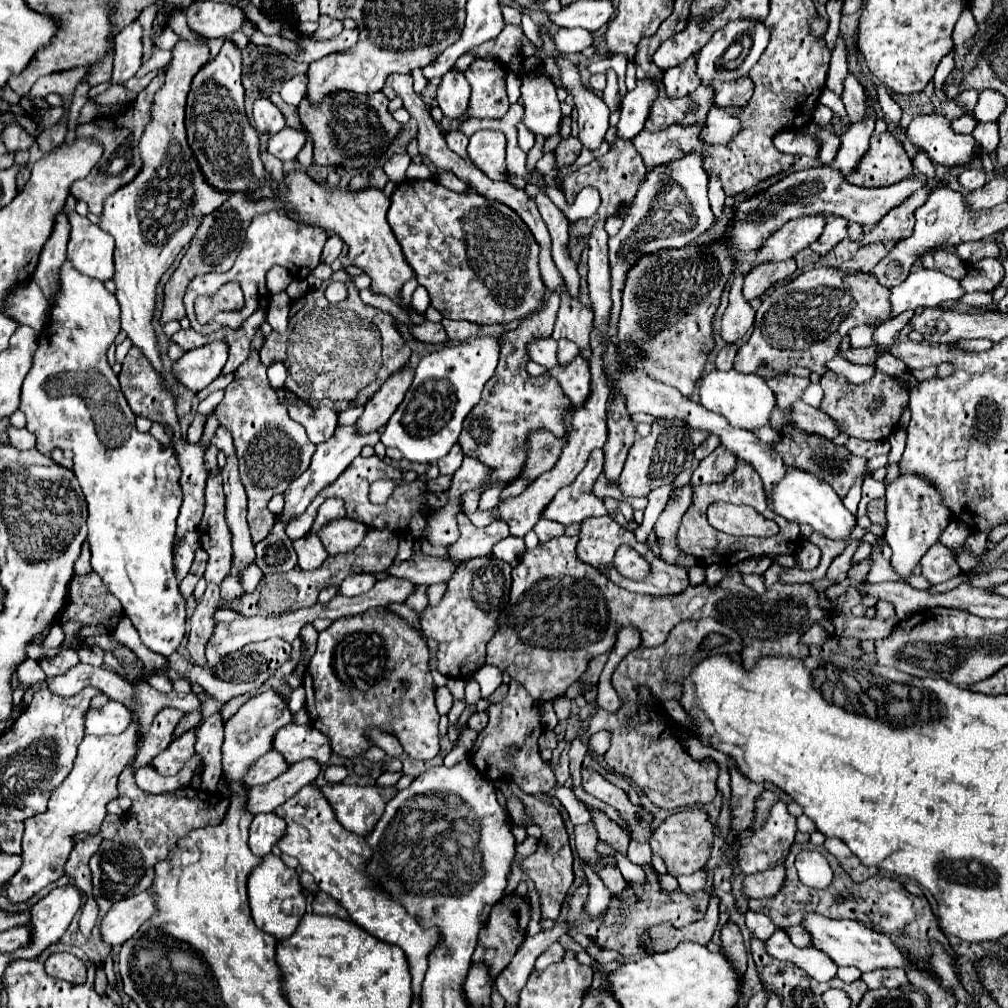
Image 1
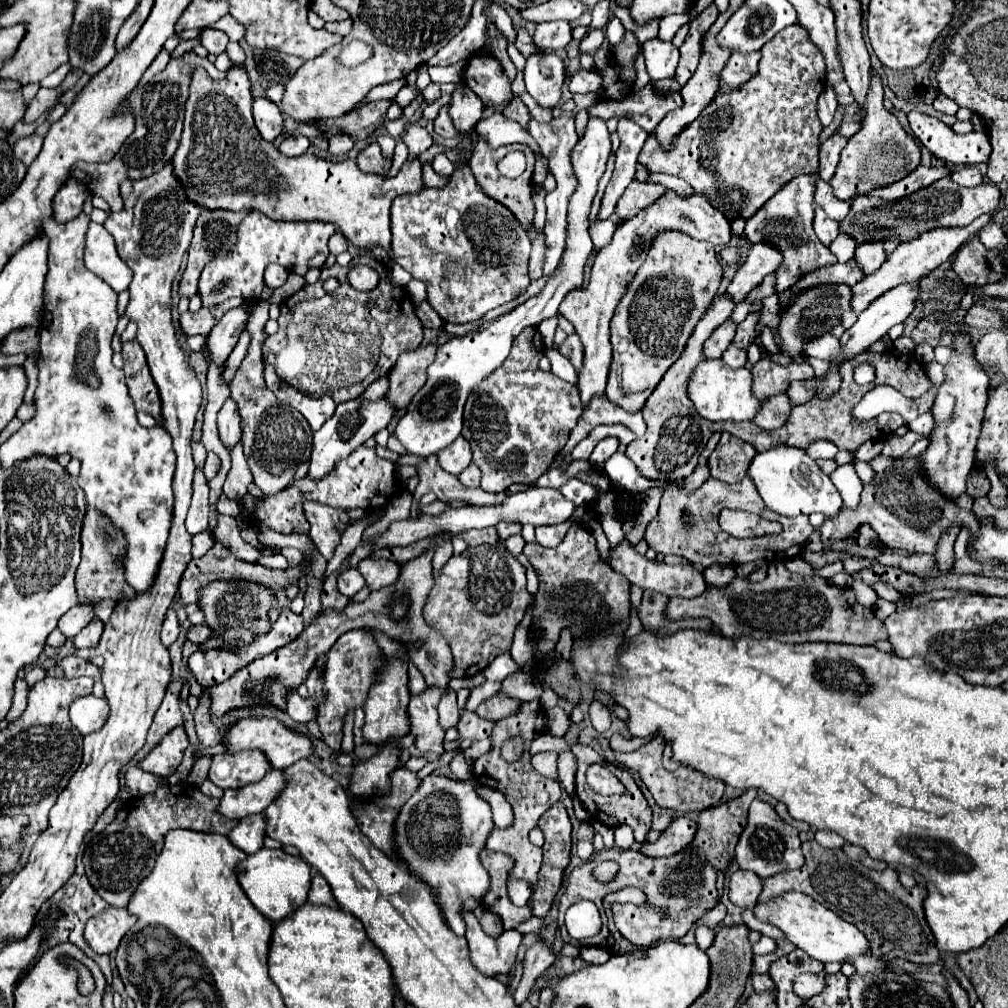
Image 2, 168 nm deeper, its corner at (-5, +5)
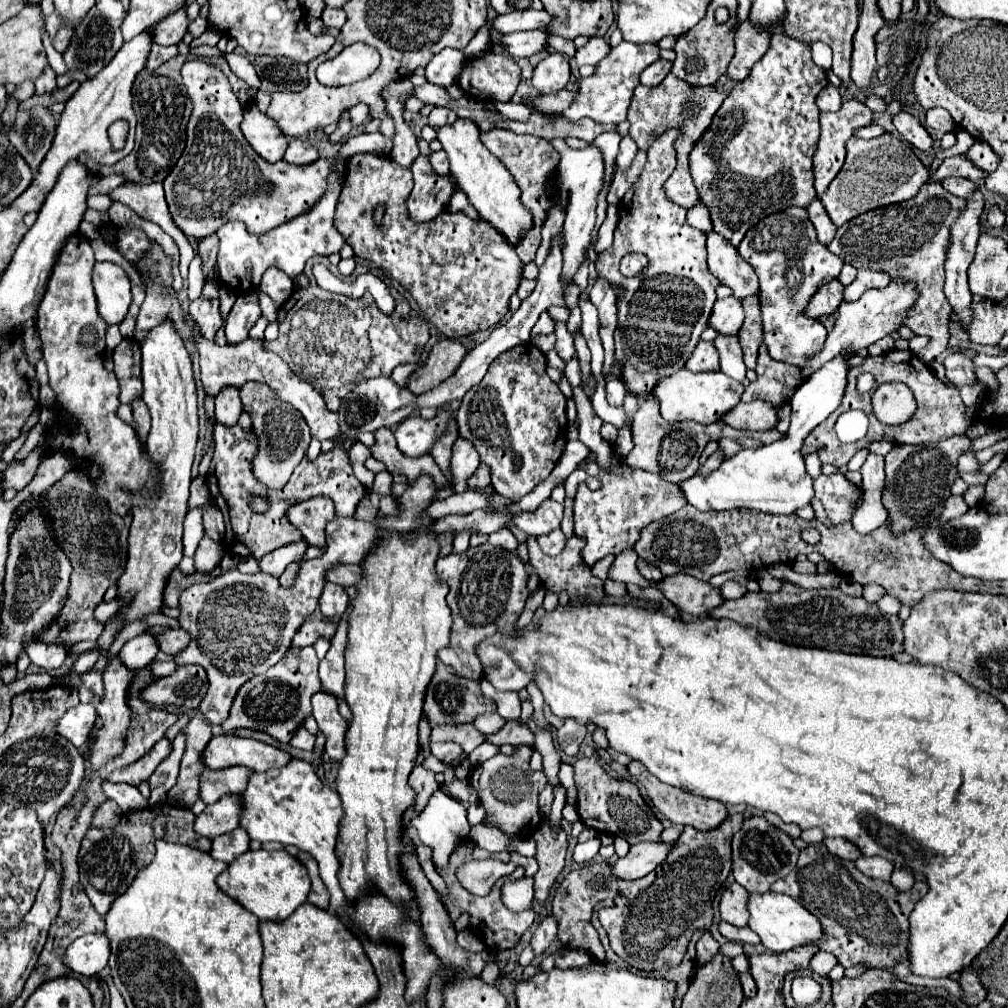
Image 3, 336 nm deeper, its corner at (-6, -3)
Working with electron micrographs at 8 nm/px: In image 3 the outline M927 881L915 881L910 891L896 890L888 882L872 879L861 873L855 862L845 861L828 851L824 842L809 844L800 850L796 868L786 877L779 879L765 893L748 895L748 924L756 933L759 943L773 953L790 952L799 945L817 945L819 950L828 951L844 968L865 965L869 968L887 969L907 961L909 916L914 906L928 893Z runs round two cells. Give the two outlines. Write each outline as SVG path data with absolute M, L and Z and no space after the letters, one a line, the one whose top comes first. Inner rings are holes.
M822 842L809 844L805 849L800 850L796 868L792 869L786 877L771 885L769 891L789 895L820 920L820 925L823 926L823 936L818 948L834 955L844 968L863 964L868 969L886 970L894 967L897 963L907 961L910 911L913 911L916 903L928 893L928 890L927 881L915 881L910 891L903 892L896 890L888 882L867 877L859 871L855 862L845 861L834 856Z
M767 891L765 893L750 893L747 904L749 919L747 926L756 933L759 943L773 953L790 952L799 945L813 944L819 946L822 941L823 926L811 911L805 909L800 902L789 895Z

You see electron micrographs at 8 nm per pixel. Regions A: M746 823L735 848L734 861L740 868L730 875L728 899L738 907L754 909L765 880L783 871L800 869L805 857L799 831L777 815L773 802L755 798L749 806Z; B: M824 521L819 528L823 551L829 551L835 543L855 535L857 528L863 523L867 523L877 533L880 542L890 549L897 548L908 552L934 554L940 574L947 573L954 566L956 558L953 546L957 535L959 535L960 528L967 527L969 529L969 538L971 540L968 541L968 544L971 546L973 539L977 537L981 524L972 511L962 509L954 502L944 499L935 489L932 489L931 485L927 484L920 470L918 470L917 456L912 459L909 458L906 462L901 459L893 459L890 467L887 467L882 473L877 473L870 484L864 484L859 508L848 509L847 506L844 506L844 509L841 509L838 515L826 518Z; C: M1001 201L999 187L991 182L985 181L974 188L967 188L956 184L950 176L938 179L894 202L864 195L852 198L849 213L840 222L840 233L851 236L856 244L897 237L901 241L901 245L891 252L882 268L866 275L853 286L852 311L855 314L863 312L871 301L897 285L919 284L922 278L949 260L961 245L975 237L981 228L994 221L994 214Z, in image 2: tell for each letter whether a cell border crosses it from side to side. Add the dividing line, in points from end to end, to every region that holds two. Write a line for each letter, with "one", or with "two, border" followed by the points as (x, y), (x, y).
A: two, border (740, 868), (753, 871), (764, 880)
B: two, border (959, 528), (955, 525), (950, 527), (939, 538), (934, 553)
C: two, border (994, 213), (991, 211), (977, 216), (965, 226), (931, 228), (901, 242)

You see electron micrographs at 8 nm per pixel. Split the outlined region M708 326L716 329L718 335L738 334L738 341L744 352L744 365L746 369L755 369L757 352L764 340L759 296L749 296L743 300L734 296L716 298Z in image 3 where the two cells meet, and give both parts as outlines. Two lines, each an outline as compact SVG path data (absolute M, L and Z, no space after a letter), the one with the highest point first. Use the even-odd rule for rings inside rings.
M734 296L725 299L716 298L712 314L708 319L708 326L716 329L718 335L737 335L744 318L741 300Z
M749 296L741 300L745 318L738 333L738 341L744 352L744 365L746 369L755 369L757 365L757 352L764 340L762 330L761 309L759 296Z

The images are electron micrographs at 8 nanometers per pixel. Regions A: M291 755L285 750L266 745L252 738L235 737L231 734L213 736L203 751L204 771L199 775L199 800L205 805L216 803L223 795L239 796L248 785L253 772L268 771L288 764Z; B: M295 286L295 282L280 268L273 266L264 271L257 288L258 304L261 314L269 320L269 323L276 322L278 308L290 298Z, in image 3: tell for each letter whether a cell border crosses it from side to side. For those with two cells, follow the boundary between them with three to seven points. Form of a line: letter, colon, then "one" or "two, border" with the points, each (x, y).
A: two, border (204, 768), (217, 769), (225, 766), (242, 765), (252, 772)
B: two, border (258, 291), (261, 290), (277, 308)

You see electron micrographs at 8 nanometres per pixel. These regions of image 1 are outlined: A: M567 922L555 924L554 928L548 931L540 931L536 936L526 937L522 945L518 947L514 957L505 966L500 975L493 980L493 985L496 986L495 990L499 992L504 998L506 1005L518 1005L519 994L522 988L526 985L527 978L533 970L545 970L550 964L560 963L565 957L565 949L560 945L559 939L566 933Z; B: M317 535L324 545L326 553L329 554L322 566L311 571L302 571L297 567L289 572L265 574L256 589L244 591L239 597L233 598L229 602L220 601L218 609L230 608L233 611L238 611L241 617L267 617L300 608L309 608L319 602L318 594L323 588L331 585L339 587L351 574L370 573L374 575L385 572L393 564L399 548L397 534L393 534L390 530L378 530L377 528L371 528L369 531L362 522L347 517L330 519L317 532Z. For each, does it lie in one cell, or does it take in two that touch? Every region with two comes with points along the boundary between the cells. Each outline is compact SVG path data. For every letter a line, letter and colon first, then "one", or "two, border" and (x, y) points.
A: two, border (558, 941), (554, 941), (534, 960), (535, 968)
B: two, border (369, 532), (353, 549), (345, 553), (329, 555)

